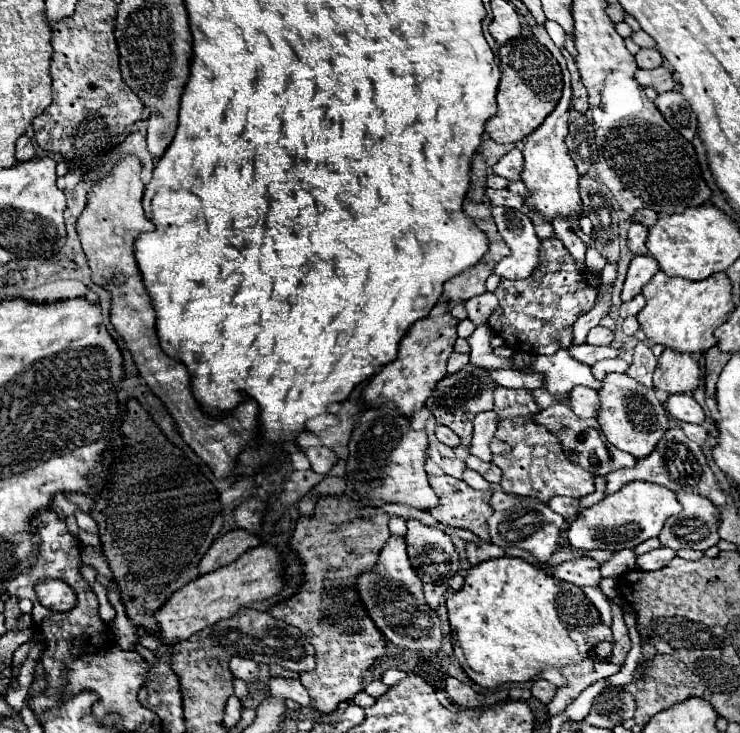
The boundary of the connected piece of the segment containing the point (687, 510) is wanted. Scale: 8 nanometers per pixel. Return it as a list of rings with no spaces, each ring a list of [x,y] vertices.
[[[678,492],[678,500],[684,510],[678,516],[670,516],[666,520],[658,536],[662,546],[672,550],[706,550],[710,546],[716,546],[716,542],[720,540],[718,508],[710,500],[690,492]]]

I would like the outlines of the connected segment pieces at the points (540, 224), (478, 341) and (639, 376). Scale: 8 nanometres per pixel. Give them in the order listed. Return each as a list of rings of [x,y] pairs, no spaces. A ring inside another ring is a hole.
[[[534,214],[534,216],[530,216],[530,218],[532,218],[532,224],[534,224],[536,234],[538,234],[538,238],[540,238],[540,240],[542,240],[542,238],[550,238],[550,236],[554,236],[552,226],[550,226],[548,222],[544,222],[538,214]]]
[[[484,324],[474,330],[474,334],[468,338],[470,344],[470,362],[476,366],[484,366],[486,369],[517,369],[516,364],[512,362],[512,357],[503,358],[492,354],[492,330]]]
[[[638,342],[634,348],[634,358],[628,368],[628,376],[636,378],[640,384],[652,388],[652,372],[656,368],[656,358],[650,352],[650,346],[646,342]]]

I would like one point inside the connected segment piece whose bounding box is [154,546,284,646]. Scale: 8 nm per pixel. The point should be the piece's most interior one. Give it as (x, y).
(217, 595)

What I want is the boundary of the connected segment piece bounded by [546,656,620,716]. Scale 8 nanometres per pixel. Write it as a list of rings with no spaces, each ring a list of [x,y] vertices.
[[[586,656],[586,660],[580,660],[578,664],[568,664],[559,667],[562,676],[566,678],[564,686],[558,686],[556,696],[550,704],[546,704],[548,716],[556,716],[566,710],[566,706],[592,682],[602,680],[614,672],[618,672],[620,666],[610,662],[600,662],[596,656]]]

